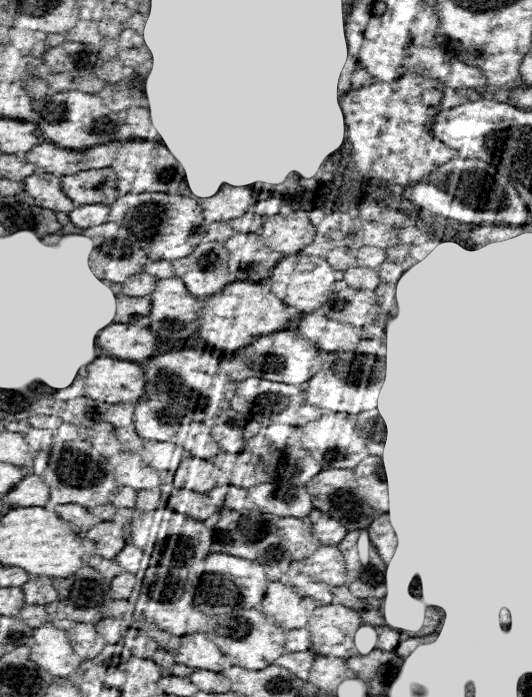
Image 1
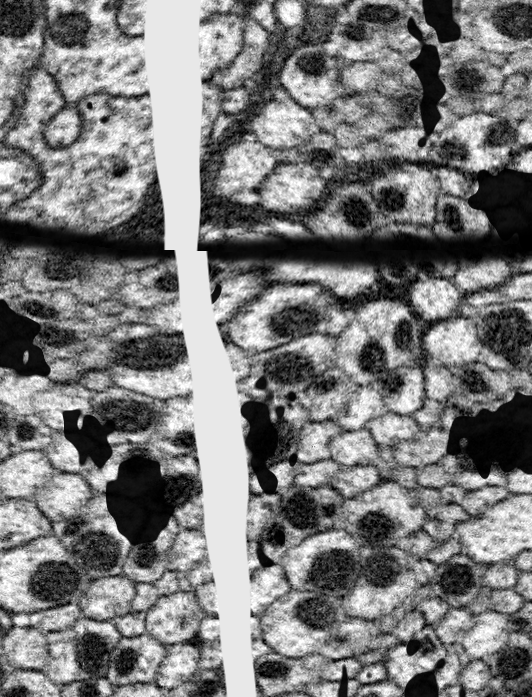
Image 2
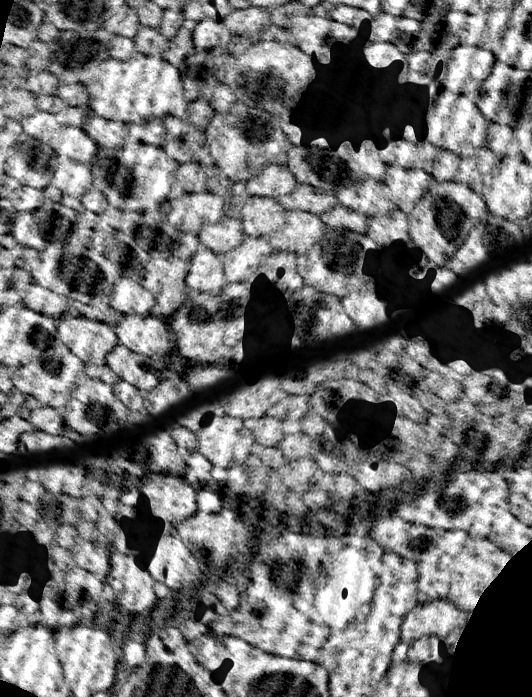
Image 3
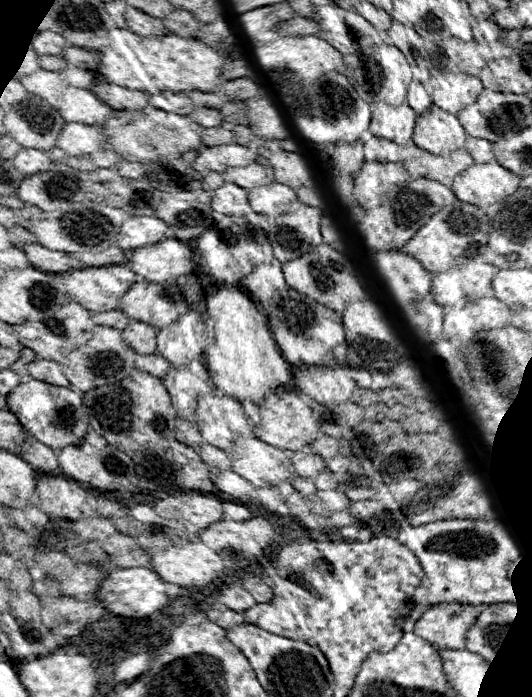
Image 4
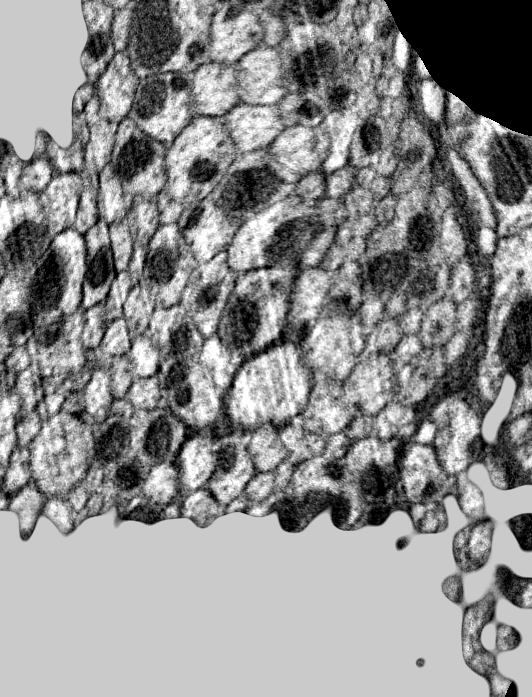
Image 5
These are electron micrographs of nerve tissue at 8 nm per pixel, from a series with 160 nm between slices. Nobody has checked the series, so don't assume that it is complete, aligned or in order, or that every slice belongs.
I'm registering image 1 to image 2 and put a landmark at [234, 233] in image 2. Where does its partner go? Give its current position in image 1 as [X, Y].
[309, 216]

